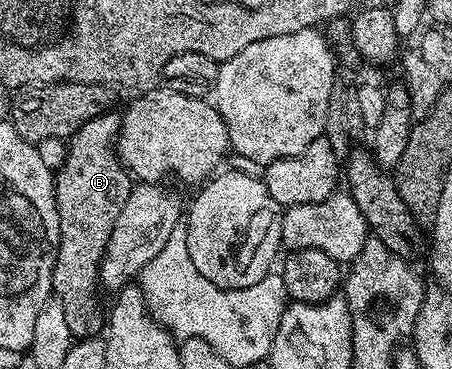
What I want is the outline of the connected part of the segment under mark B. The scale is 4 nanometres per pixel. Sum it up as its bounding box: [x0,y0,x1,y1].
[53,112,135,340]

